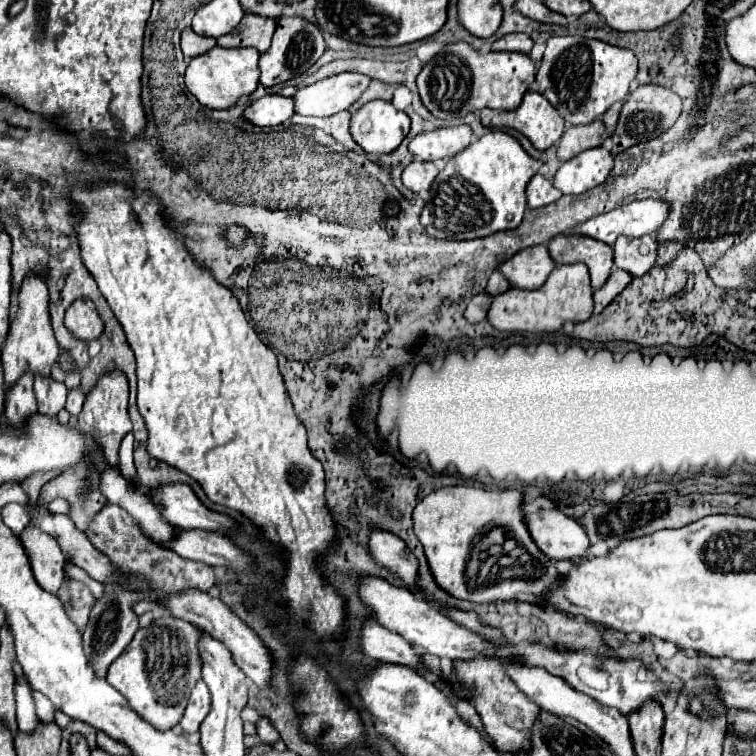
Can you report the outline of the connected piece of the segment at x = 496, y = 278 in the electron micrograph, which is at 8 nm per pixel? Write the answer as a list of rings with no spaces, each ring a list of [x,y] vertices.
[[[496,270],[496,272],[492,272],[492,276],[488,278],[488,286],[486,286],[486,292],[488,294],[492,294],[492,296],[496,296],[496,294],[502,294],[504,290],[508,290],[510,288],[510,284],[508,284],[508,280]]]

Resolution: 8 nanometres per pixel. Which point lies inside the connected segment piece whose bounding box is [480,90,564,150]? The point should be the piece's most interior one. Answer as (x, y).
(540, 123)

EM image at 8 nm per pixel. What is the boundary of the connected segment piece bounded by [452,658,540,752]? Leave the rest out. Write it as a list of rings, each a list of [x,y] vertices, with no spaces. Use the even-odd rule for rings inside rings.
[[[472,658],[472,662],[452,662],[452,670],[456,670],[456,678],[460,682],[468,682],[468,686],[476,686],[476,698],[472,698],[474,708],[482,716],[484,728],[490,738],[496,742],[498,750],[526,750],[530,728],[540,710],[538,704],[530,702],[514,682],[504,674],[504,668],[496,658]]]

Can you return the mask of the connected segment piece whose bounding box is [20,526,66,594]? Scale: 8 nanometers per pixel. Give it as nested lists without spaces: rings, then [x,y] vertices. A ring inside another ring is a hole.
[[[26,526],[22,530],[22,544],[26,548],[26,554],[30,558],[30,564],[32,564],[32,572],[36,576],[36,582],[56,594],[62,580],[64,580],[64,554],[60,552],[60,546],[58,542],[40,532],[36,526]]]

